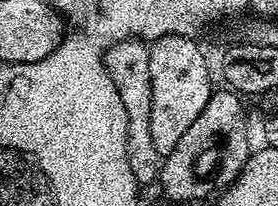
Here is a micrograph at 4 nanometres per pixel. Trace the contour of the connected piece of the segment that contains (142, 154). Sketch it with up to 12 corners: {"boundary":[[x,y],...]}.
{"boundary":[[114,42],[106,70],[128,120],[128,168],[139,187],[159,181],[152,140],[150,46]]}

